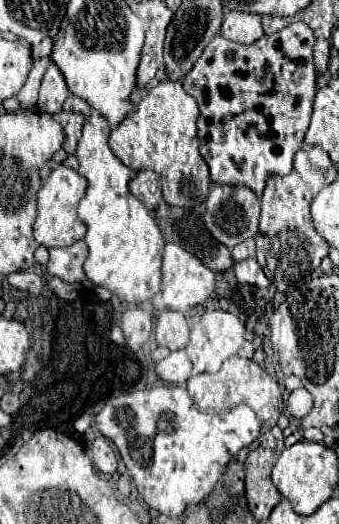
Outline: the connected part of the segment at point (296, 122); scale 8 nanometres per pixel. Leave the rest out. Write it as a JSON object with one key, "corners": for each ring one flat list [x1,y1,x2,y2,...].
{"corners":[[292,22,286,28,262,36,260,40,244,46,224,36,216,36,204,48,194,68,182,80,186,92,198,100,198,140,200,154,204,156,210,176,218,184,246,184,262,196,266,178,270,174,288,174,292,170,294,154,306,146,304,136,310,126,312,104,316,96,316,72,312,62,314,34,304,22]]}

